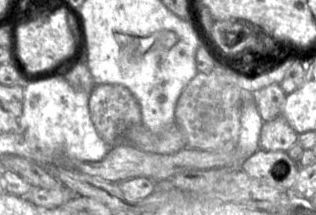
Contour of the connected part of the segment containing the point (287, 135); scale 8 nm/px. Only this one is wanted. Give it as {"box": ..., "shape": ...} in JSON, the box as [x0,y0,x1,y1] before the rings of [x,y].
{"box":[260,116,299,151],"shape":[[[283,116],[264,122],[260,133],[260,148],[266,151],[285,151],[298,143],[299,134]]]}

